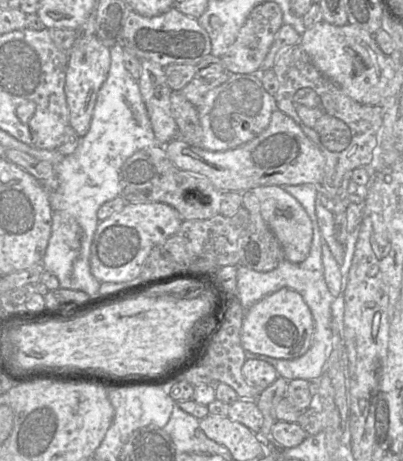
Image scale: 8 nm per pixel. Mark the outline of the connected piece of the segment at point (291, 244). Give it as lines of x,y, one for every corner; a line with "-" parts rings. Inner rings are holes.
259,186
251,191
258,198
261,215
280,242
286,259
292,263
306,260
312,247
314,225
305,208
283,187

